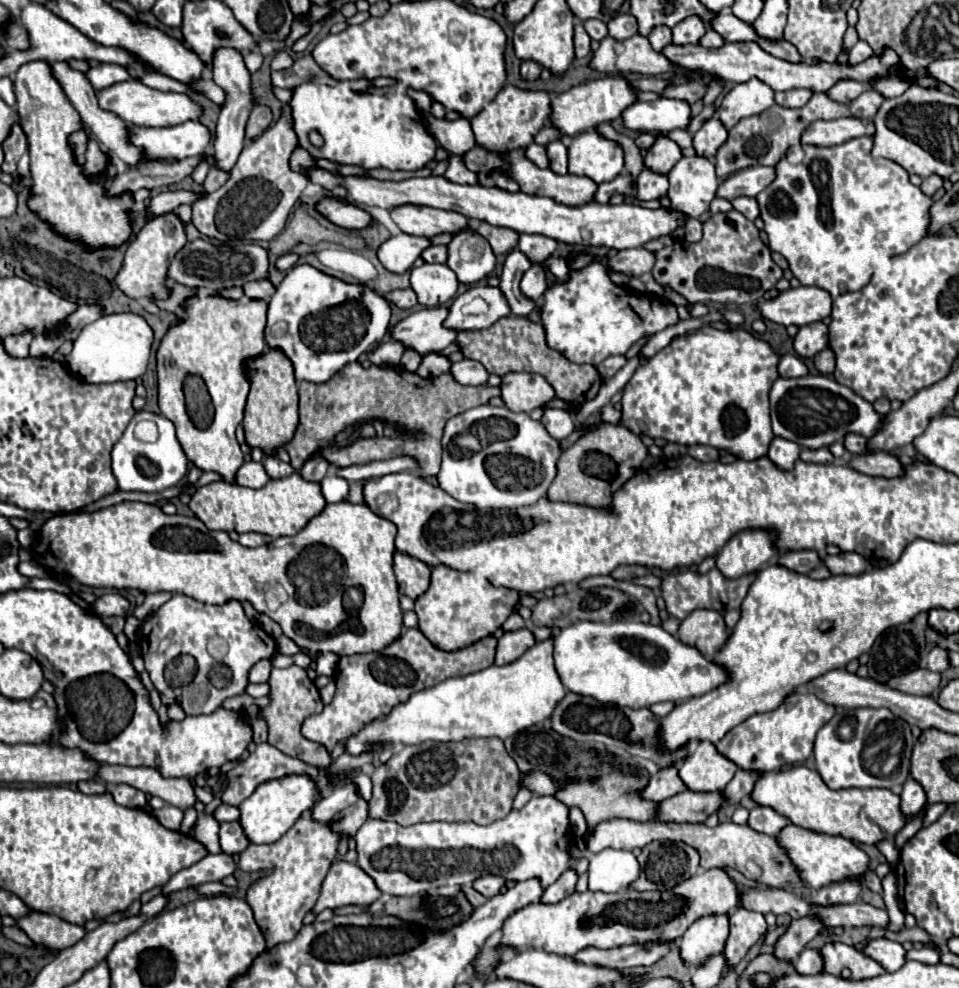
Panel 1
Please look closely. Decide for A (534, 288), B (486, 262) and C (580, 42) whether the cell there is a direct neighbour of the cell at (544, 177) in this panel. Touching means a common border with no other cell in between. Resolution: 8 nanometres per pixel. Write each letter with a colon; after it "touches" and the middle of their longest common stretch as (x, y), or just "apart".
A: apart
B: apart
C: apart

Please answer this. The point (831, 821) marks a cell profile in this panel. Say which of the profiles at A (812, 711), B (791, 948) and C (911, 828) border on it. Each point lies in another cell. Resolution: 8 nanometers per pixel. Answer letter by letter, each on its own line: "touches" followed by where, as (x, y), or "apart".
A: touches (769, 771)
B: apart
C: touches (901, 828)

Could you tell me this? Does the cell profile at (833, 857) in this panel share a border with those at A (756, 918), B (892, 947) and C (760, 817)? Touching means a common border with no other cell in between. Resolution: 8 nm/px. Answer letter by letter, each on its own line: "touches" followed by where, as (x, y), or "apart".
A: apart
B: apart
C: touches (782, 827)

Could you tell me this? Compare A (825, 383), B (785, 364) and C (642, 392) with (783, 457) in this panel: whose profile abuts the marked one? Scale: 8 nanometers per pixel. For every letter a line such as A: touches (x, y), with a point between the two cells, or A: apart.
A: touches (789, 439)
B: apart
C: touches (769, 444)

